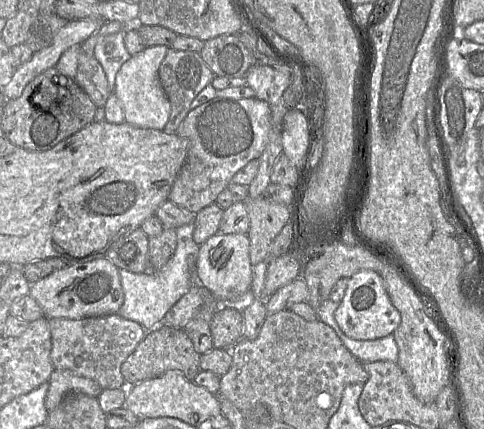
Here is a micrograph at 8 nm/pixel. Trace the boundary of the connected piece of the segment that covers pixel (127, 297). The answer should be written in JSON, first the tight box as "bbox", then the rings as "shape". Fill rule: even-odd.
{"bbox":[117,223,200,330],"shape":[[[188,223],[175,229],[177,245],[173,256],[154,274],[136,274],[119,269],[120,281],[124,293],[124,302],[117,314],[135,321],[145,330],[162,324],[169,309],[192,287],[192,269],[196,265],[200,245],[193,240],[194,223]]]}

